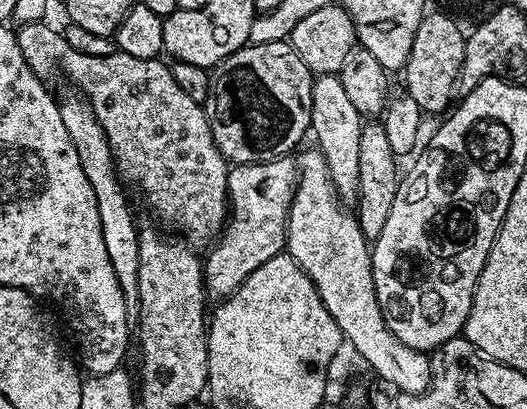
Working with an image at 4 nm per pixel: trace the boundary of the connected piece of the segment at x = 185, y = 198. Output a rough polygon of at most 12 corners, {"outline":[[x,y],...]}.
{"outline":[[16,31],[38,76],[95,112],[122,183],[194,248],[220,235],[230,163],[160,57],[87,56]]}

